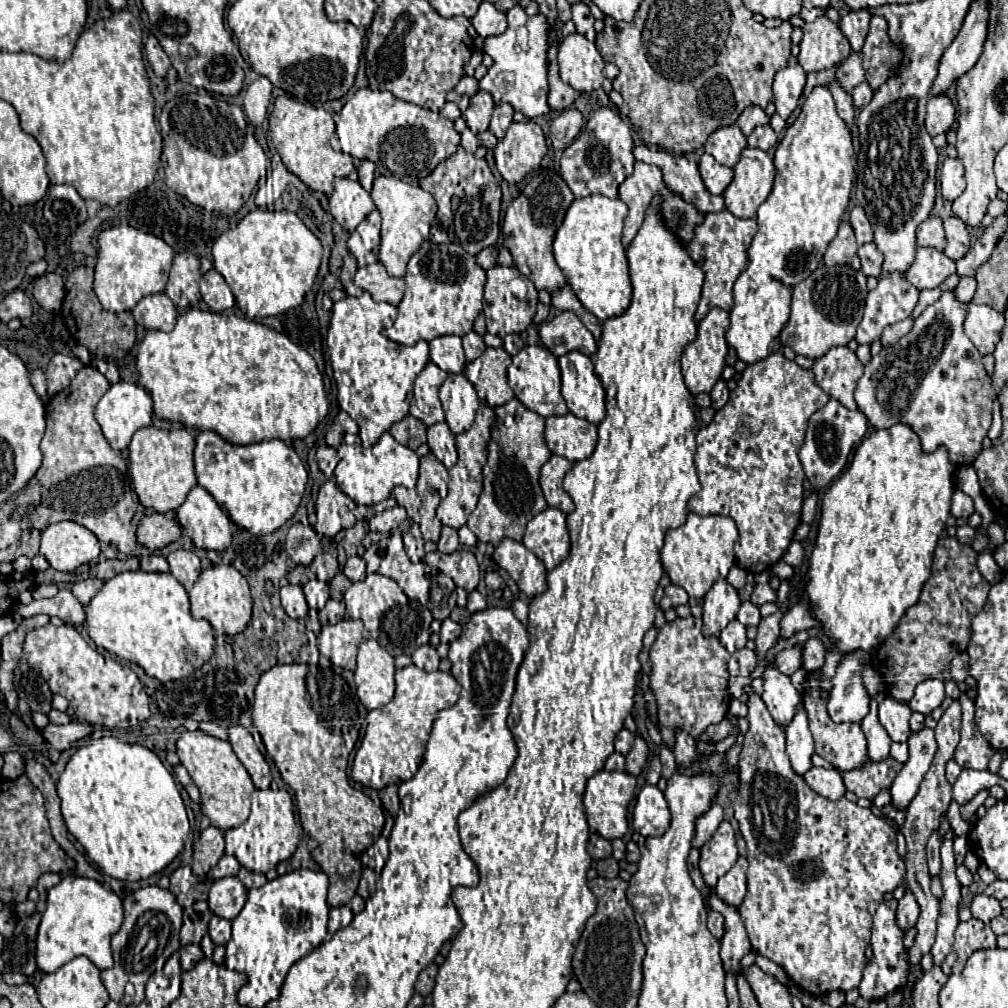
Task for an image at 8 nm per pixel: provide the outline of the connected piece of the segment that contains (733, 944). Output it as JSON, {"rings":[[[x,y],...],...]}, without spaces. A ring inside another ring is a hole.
{"rings":[[[711,891],[705,897],[705,905],[709,911],[719,911],[725,917],[725,935],[721,939],[721,959],[723,959],[723,967],[727,971],[739,973],[739,961],[743,955],[747,955],[751,951],[751,945],[749,945],[747,931],[743,927],[737,907],[719,899],[715,895],[715,891]]]}

